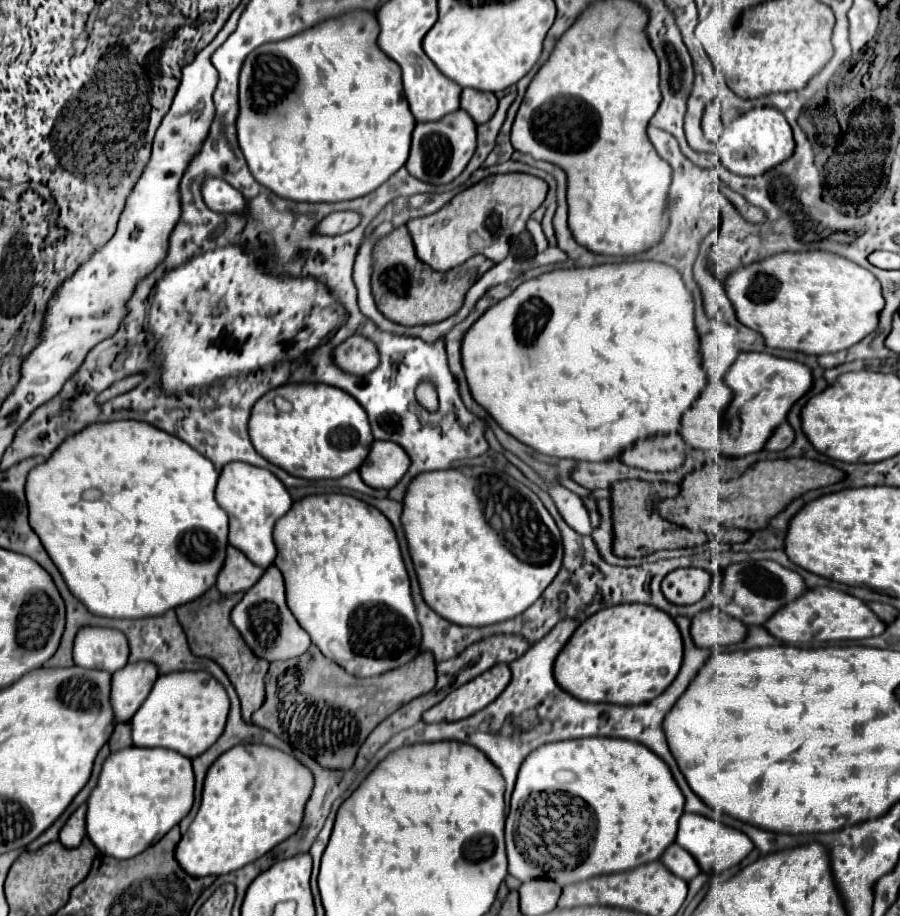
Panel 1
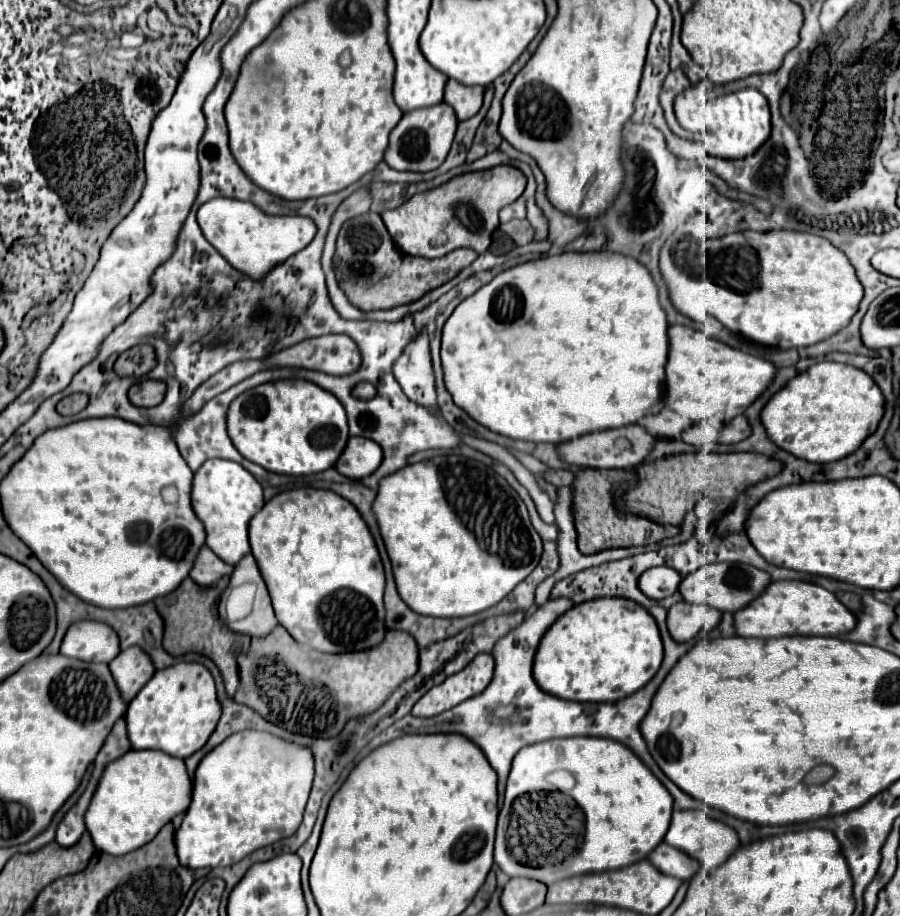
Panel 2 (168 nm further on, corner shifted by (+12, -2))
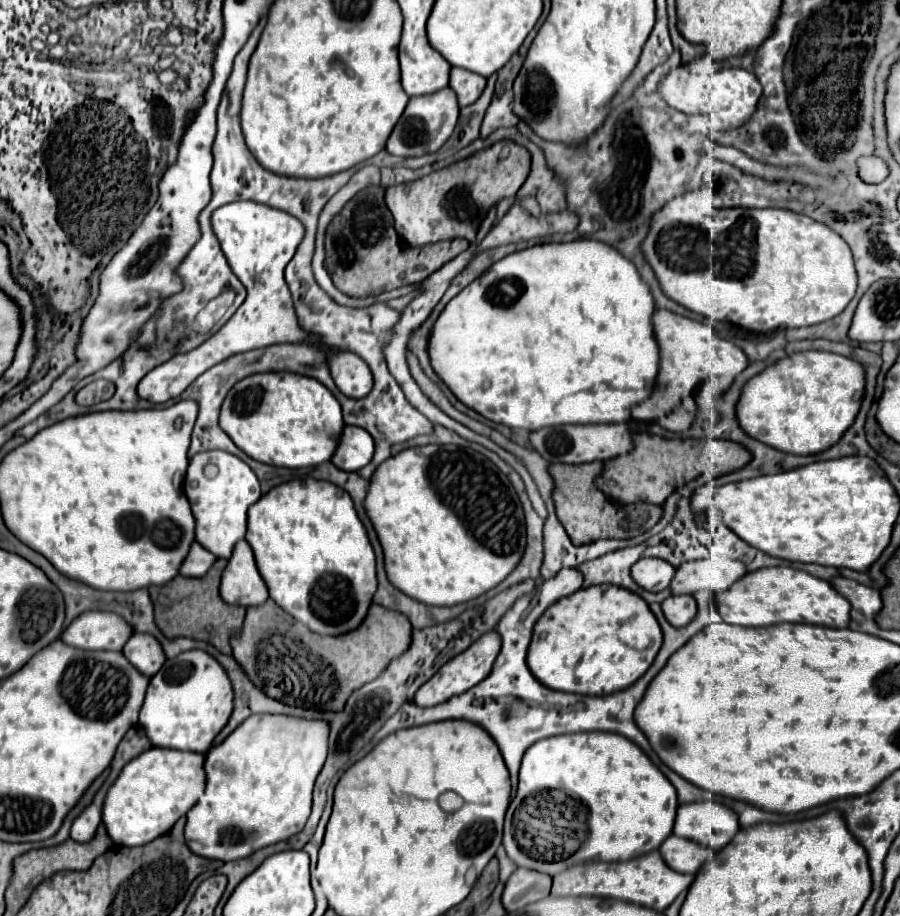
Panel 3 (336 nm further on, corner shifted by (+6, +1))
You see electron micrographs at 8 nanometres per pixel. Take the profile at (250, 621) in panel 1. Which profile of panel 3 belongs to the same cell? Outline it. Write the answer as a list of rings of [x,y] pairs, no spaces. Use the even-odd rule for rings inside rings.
[[[241,539],[221,577],[221,597],[231,605],[261,605],[269,593],[261,579],[251,547]]]

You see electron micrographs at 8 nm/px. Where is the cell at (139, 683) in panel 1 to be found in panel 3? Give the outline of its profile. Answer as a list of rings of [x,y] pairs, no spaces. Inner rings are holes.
[[[133,633],[123,647],[123,653],[147,677],[153,677],[165,663],[161,643],[149,633]]]

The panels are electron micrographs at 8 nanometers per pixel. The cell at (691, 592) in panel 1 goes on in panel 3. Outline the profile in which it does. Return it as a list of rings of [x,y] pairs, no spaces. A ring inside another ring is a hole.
[[[641,559],[639,563],[635,563],[635,567],[631,567],[631,577],[635,579],[635,583],[655,593],[669,587],[673,573],[675,567],[671,567],[663,559]]]

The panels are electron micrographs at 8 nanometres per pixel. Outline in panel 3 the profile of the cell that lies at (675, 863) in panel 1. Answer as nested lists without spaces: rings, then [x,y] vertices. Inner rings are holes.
[[[669,835],[659,847],[665,863],[679,873],[697,873],[703,863],[709,859],[709,849],[699,847],[699,843],[691,843],[689,839],[679,839],[677,835]]]

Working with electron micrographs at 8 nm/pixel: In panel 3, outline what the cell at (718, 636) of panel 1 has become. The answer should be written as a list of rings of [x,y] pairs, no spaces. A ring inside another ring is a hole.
[[[669,595],[661,603],[661,609],[673,627],[685,627],[697,613],[695,599],[691,595]]]

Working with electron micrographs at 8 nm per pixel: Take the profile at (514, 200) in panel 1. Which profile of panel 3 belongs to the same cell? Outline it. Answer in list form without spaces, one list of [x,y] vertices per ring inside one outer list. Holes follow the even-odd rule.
[[[503,139],[467,159],[433,171],[431,175],[421,177],[415,183],[389,187],[385,193],[385,203],[393,213],[397,233],[413,247],[455,237],[473,241],[489,207],[499,203],[503,197],[517,195],[519,187],[529,175],[529,165],[529,151],[513,143],[511,139]]]

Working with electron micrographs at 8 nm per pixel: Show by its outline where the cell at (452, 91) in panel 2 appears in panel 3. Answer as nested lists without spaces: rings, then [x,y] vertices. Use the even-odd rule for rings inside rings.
[[[459,67],[451,69],[449,87],[457,93],[459,107],[467,107],[467,105],[475,103],[475,99],[479,99],[479,95],[483,93],[485,83],[487,83],[487,79],[483,79],[481,75],[475,75],[471,71],[463,71]]]

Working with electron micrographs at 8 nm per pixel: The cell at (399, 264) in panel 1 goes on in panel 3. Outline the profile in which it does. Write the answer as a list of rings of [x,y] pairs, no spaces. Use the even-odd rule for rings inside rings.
[[[369,185],[349,199],[327,225],[325,267],[335,287],[345,295],[379,295],[395,287],[419,283],[467,247],[467,239],[449,239],[443,243],[431,243],[429,247],[411,247],[393,229],[391,211],[385,205],[385,189],[381,185]]]

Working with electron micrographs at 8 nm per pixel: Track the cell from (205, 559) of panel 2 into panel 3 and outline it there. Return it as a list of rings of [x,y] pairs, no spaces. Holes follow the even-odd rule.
[[[191,543],[191,551],[187,553],[185,561],[179,567],[179,575],[183,577],[203,577],[211,565],[215,563],[215,555],[211,555],[207,549],[203,549],[199,543]]]

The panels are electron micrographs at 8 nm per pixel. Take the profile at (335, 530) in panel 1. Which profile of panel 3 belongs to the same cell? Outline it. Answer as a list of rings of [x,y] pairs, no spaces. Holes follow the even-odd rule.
[[[311,477],[277,485],[247,511],[245,539],[255,551],[255,561],[269,587],[269,597],[297,621],[319,635],[341,635],[361,625],[377,589],[375,553],[347,491]]]

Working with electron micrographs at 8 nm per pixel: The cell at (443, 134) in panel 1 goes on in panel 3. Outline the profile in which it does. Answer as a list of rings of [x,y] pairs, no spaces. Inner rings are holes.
[[[445,87],[443,91],[435,91],[435,95],[411,97],[409,105],[405,107],[399,123],[395,125],[387,141],[387,151],[401,157],[419,157],[419,155],[435,153],[451,137],[457,117],[459,117],[459,105],[451,87]]]

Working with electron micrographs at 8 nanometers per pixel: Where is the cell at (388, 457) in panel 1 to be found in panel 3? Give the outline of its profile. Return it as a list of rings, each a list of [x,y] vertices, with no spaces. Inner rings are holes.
[[[345,425],[339,441],[339,449],[335,449],[335,457],[331,463],[343,471],[359,471],[373,457],[373,439],[363,431],[363,427]]]

